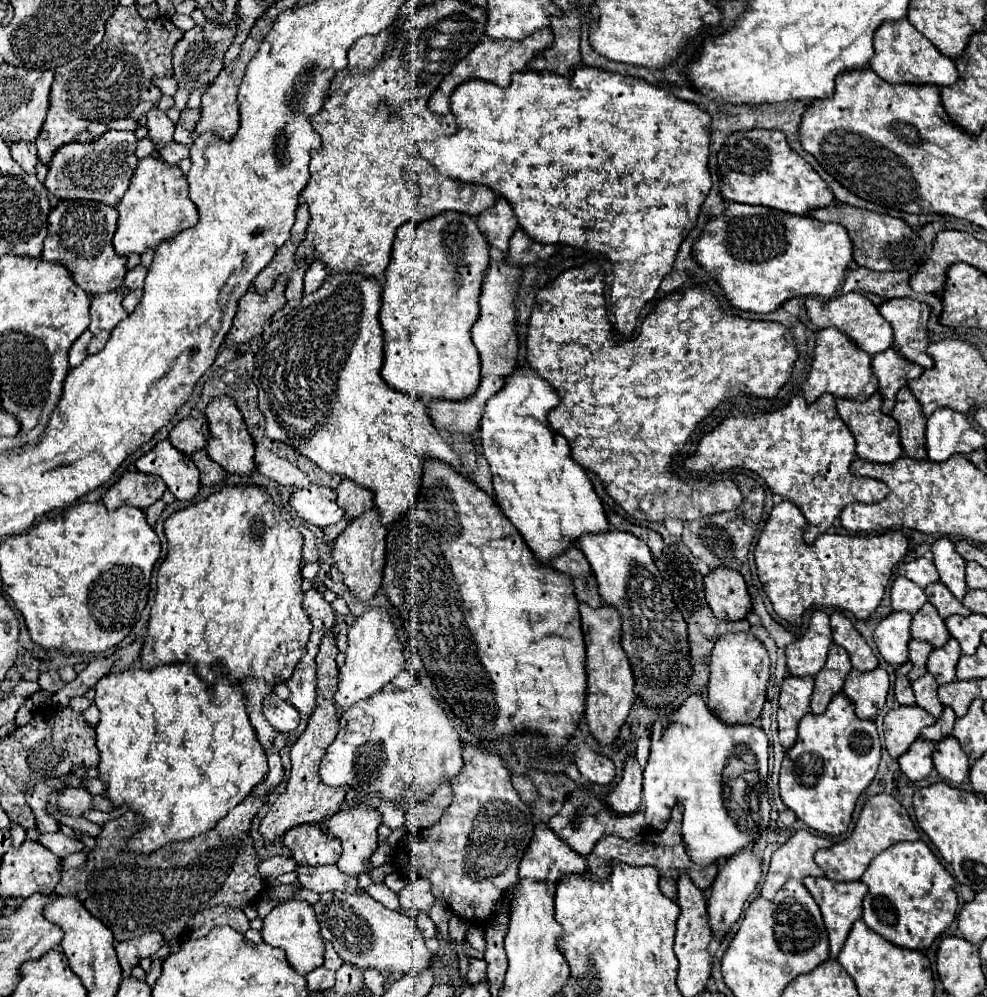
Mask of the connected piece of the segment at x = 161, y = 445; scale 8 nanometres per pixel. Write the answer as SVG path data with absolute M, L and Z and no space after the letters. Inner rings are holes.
M168 440L158 442L150 452L136 460L136 468L146 474L156 474L176 500L192 500L200 488L198 468L190 456L176 450Z

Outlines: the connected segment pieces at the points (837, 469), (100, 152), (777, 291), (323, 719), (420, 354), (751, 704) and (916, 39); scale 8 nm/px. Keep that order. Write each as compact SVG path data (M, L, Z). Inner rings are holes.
M822 394L814 404L808 404L802 396L794 396L786 406L774 412L758 412L758 414L738 414L722 420L714 428L702 436L698 450L694 456L686 460L686 466L698 472L710 470L728 470L728 468L748 468L764 478L774 494L780 494L784 500L796 504L808 520L808 530L804 532L806 544L814 544L818 536L822 536L838 518L842 508L850 502L880 502L888 496L888 486L874 478L854 476L850 472L850 462L856 454L856 442L848 426L840 420L832 394Z
M126 130L104 132L104 136L100 136L100 140L92 140L92 144L64 144L54 152L48 164L44 186L60 200L96 200L116 206L128 190L128 182L138 166L136 144L136 134Z
M730 204L720 216L712 218L704 226L702 236L694 244L694 256L698 264L718 280L728 302L738 310L756 314L774 312L786 300L796 296L832 298L846 278L852 252L852 240L846 228L840 224L824 224L810 216L794 216L774 208L750 204Z
M336 630L330 632L322 644L320 644L320 652L316 656L316 664L318 664L318 696L316 696L316 708L308 720L306 730L302 732L302 736L294 742L292 750L290 750L290 760L292 760L292 770L290 770L290 778L286 784L286 790L282 794L276 796L276 800L270 804L266 816L260 822L260 834L264 838L266 844L274 842L278 836L282 836L286 830L304 824L304 822L324 822L328 816L332 816L334 812L338 812L336 808L340 808L340 804L346 800L346 792L348 788L334 788L334 786L326 786L320 780L320 760L326 754L326 748L332 744L332 740L336 738L338 732L338 720L340 714L336 712L336 706L332 704L332 696L336 694L338 688L338 666L336 666L336 656L338 656L338 646L336 646Z
M444 212L414 224L412 230L408 230L408 224L398 228L392 248L392 260L386 268L382 308L378 314L384 330L382 378L394 390L408 392L418 400L426 396L464 400L466 396L476 392L480 384L480 360L470 338L470 328L478 318L478 296L488 262L488 242L478 232L474 218L468 214Z
M746 632L724 634L716 640L710 658L710 684L708 684L708 706L716 716L728 724L754 722L766 702L766 686L770 676L770 658L766 648L756 636Z
M908 20L882 24L874 34L876 56L870 62L870 68L890 84L934 84L934 86L952 86L958 80L956 64L948 56L942 56L932 42L928 42Z

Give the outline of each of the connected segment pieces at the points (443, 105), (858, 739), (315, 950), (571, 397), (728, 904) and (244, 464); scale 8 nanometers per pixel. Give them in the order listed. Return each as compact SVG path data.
M542 28L538 32L534 32L532 36L524 38L524 40L494 40L494 38L484 38L482 42L478 42L474 46L474 50L454 66L454 70L440 82L440 86L434 90L434 94L430 96L428 100L428 108L434 112L434 114L446 114L450 112L450 94L452 90L462 84L464 80L474 80L474 78L480 78L480 80L486 80L486 82L492 82L492 84L498 84L498 86L508 86L510 78L514 72L520 72L524 70L524 66L542 50L548 50L552 48L552 30L550 28Z
M840 692L832 698L824 714L818 716L806 714L800 720L798 740L782 760L780 798L810 828L828 836L838 836L848 830L856 800L866 790L866 786L874 780L878 764L880 764L880 738L876 732L876 724L872 720L858 718L854 712L854 704L848 700L848 696Z
M286 900L282 904L278 904L266 918L264 918L264 928L262 928L262 938L266 944L270 946L278 946L286 952L290 966L300 972L300 974L308 974L314 968L322 966L322 952L324 952L324 942L320 938L320 926L318 920L314 916L314 910L308 902L300 902L300 900Z
M586 262L584 266L572 268L568 272L562 272L552 284L548 284L546 288L542 288L536 294L536 303L529 318L528 336L526 336L526 344L532 356L528 356L528 364L544 378L548 380L560 394L562 404L560 408L552 410L548 414L550 426L560 432L570 448L572 448L572 456L578 464L582 464L586 470L594 472L600 476L600 480L604 482L608 494L626 510L626 514L630 518L636 520L666 520L666 518L680 518L680 520L696 520L702 516L710 516L716 512L726 512L726 510L734 510L742 504L742 492L736 484L732 484L732 480L716 480L716 482L706 482L706 480L682 480L680 476L670 476L670 460L672 456L682 450L686 438L692 434L692 430L696 428L696 424L706 418L724 398L736 396L736 394L754 394L754 396L762 396L762 398L772 398L778 394L778 390L790 380L792 376L792 368L794 362L798 360L798 350L796 350L796 340L792 336L792 332L788 332L788 328L784 328L782 324L776 322L766 322L766 320L748 320L742 316L730 316L722 310L720 300L714 292L710 292L704 286L690 286L690 290L676 290L668 296L658 300L655 303L654 310L645 318L640 326L638 338L634 340L616 340L614 332L612 332L612 324L608 320L608 312L606 312L606 298L604 298L604 288L606 288L606 276L604 276L604 268L598 262Z
M752 846L742 848L740 852L736 852L736 856L730 856L720 866L716 880L708 890L708 916L710 916L710 926L712 926L714 934L724 936L732 928L732 924L740 918L744 902L756 890L760 876L762 876L762 860L754 854Z
M218 396L206 406L206 418L208 418L208 428L210 428L210 438L206 444L208 456L218 462L224 470L234 472L234 474L250 474L256 464L254 464L254 440L246 430L244 418L232 400L228 396Z

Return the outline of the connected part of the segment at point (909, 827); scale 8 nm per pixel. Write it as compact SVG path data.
M878 794L866 800L858 822L854 826L854 832L846 838L836 842L832 848L828 850L818 850L816 852L816 864L824 870L826 878L830 880L860 880L864 870L868 868L868 864L872 862L874 856L878 856L882 850L886 850L888 846L902 842L902 840L918 840L918 832L906 812L906 808L890 794Z

